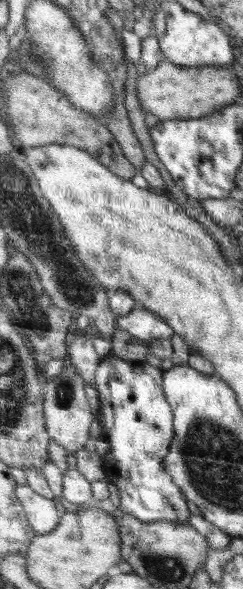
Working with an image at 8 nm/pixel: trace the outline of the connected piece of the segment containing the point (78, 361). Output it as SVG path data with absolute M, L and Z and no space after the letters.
M89 334L85 337L73 337L68 357L70 363L81 372L83 379L95 388L95 376L101 358L93 347L93 337Z

